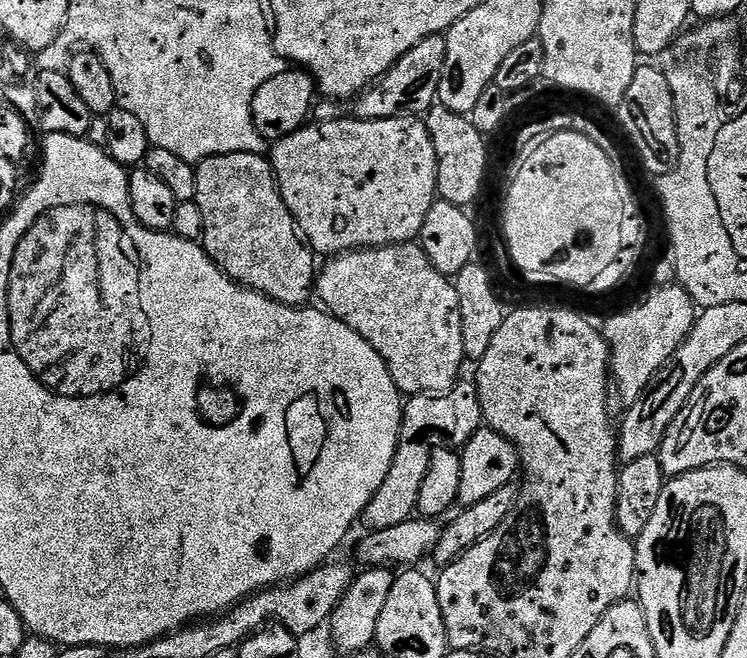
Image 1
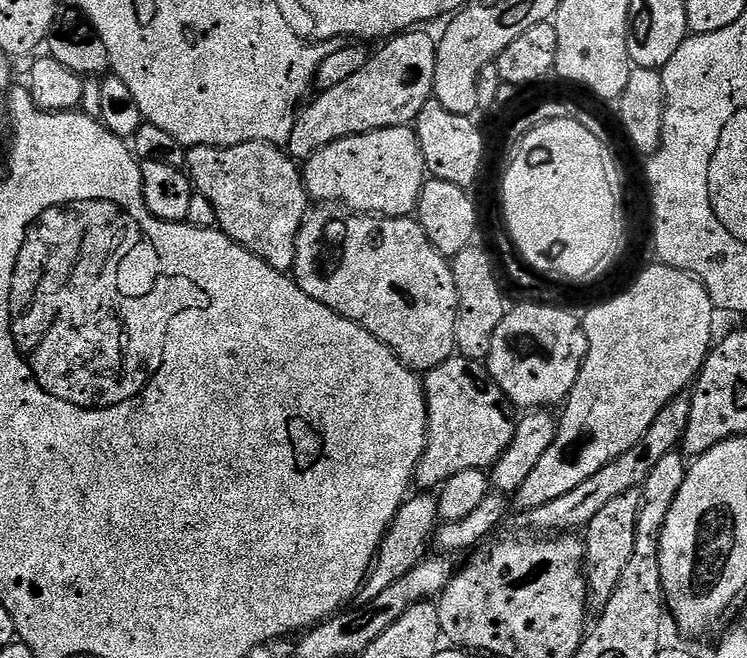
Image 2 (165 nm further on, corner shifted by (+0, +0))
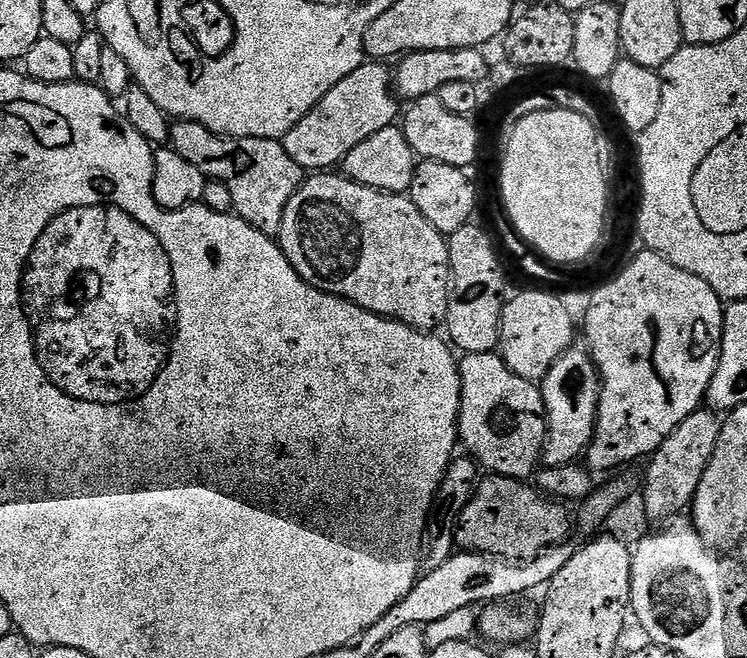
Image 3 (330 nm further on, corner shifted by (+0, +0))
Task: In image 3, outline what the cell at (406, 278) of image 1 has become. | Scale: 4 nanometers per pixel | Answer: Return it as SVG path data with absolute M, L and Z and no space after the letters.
M312 174L290 198L278 233L280 249L294 270L310 286L362 306L386 320L397 320L417 330L436 330L448 319L452 263L445 233L434 230L411 198L379 192L343 174Z

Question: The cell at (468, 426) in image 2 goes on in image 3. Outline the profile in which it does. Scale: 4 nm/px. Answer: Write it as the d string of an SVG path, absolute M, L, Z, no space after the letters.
M499 351L467 354L463 359L459 361L458 421L458 440L463 451L485 473L527 481L537 471L544 454L544 444L548 441L548 415L544 413L539 383L514 374Z

